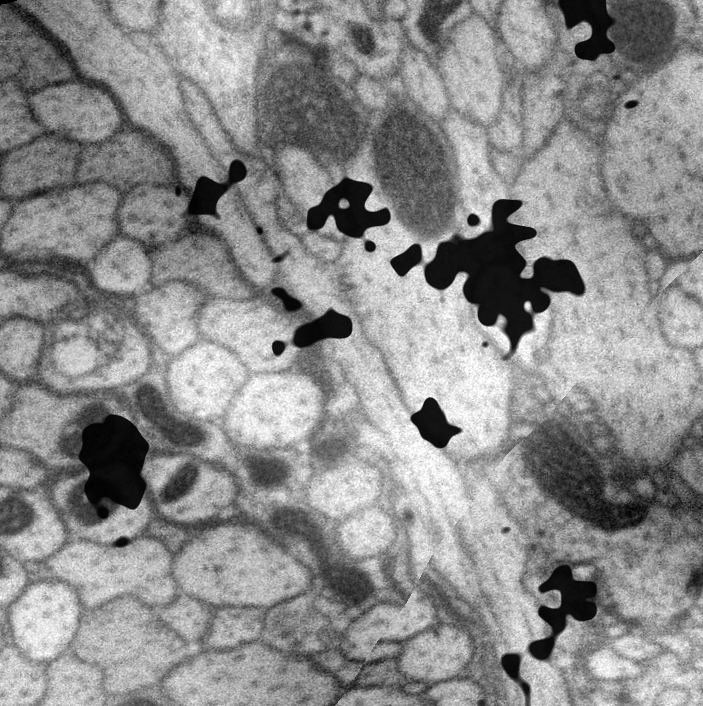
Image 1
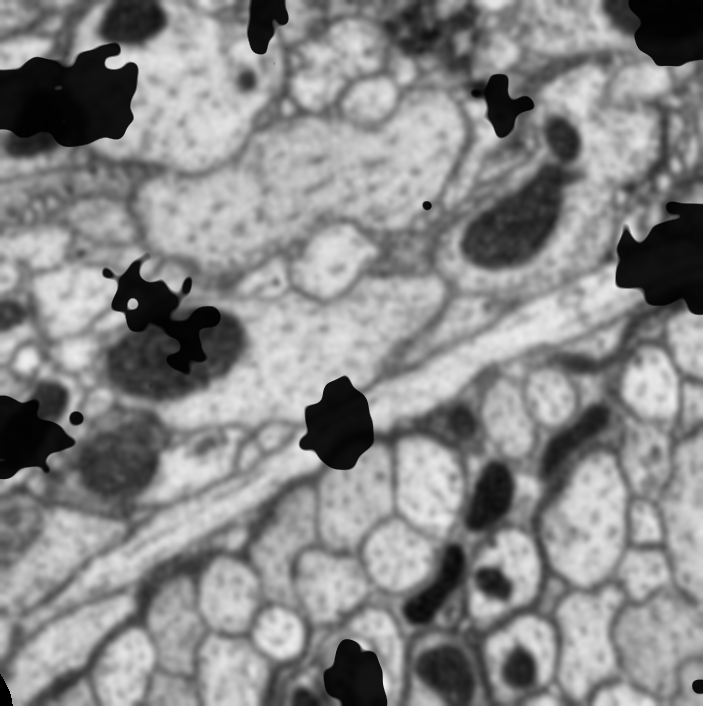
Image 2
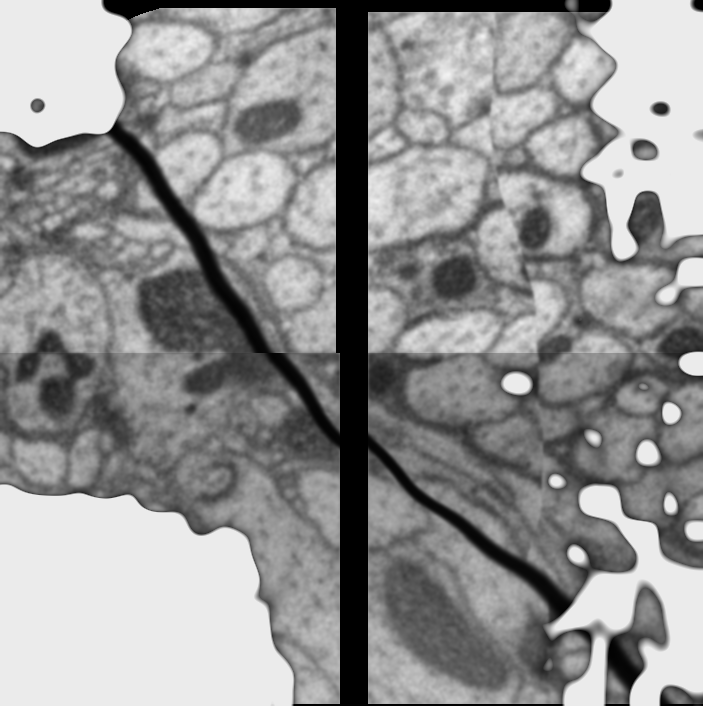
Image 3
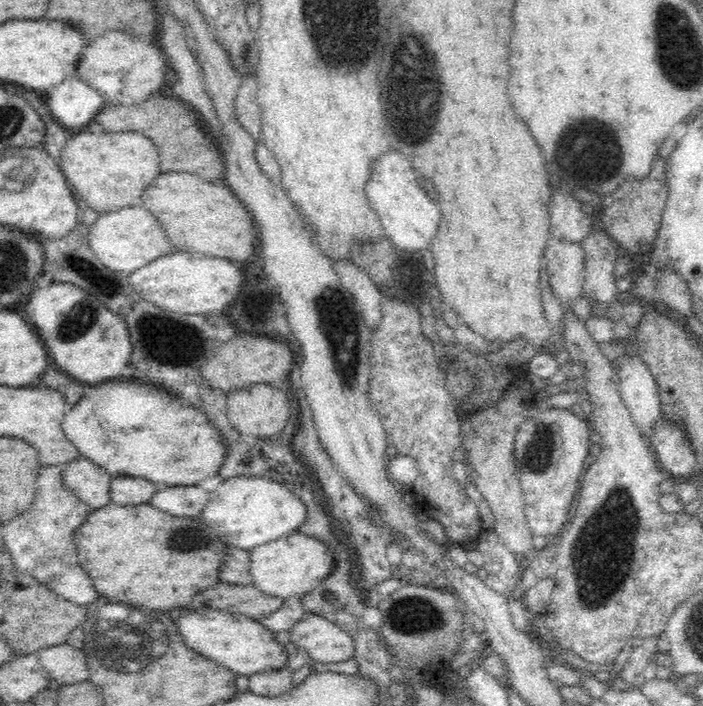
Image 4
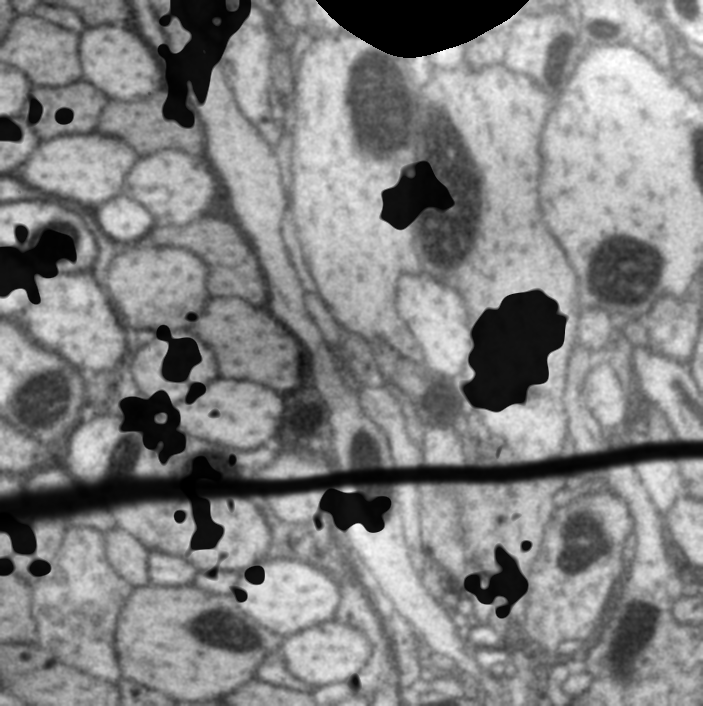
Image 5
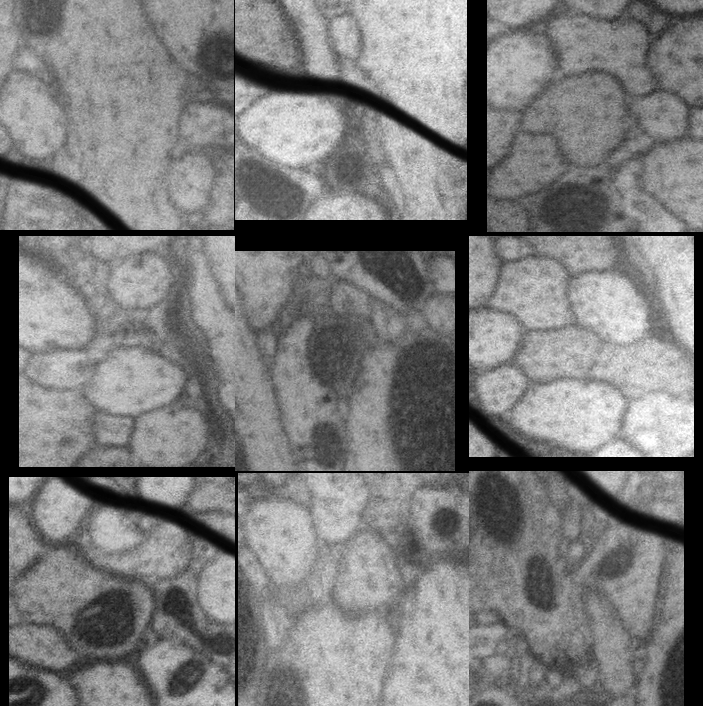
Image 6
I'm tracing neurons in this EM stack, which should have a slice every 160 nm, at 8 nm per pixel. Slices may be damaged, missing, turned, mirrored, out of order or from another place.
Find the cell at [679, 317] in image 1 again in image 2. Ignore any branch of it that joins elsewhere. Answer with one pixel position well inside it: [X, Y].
[375, 98]

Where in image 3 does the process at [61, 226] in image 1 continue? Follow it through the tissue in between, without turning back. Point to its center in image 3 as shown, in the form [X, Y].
[699, 415]

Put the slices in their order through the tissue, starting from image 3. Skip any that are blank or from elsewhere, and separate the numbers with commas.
3, 5, 4, 6, 2, 1

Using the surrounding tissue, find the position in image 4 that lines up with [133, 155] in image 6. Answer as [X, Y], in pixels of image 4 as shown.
[509, 265]

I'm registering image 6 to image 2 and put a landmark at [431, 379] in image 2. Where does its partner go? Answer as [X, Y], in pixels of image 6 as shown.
[385, 162]

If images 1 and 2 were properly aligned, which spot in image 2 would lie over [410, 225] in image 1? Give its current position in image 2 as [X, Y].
[255, 350]

